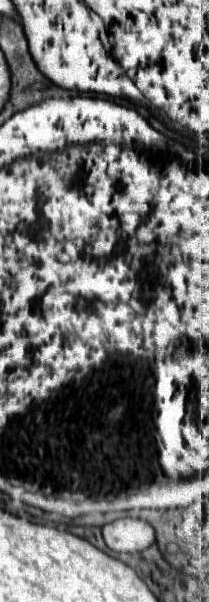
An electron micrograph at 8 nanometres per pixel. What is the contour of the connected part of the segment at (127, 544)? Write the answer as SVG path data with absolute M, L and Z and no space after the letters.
M119 518L103 526L103 540L113 552L139 554L155 542L153 528L137 518Z

